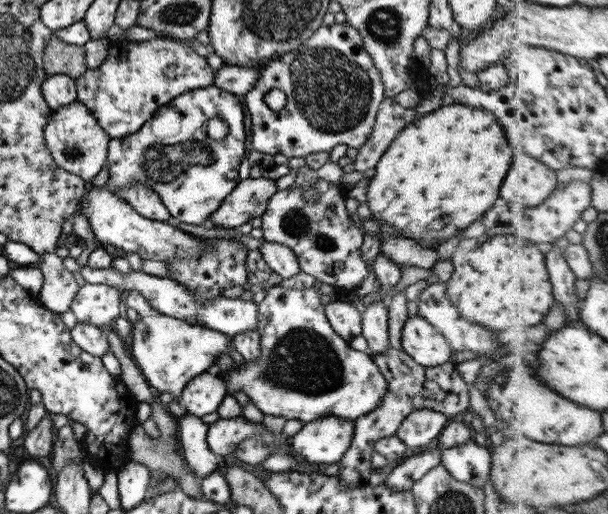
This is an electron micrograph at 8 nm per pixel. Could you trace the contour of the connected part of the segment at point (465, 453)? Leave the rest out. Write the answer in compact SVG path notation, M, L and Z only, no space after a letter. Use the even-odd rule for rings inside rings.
M472 439L465 444L443 448L441 453L441 465L450 472L454 479L481 488L490 478L491 459L491 448L477 445Z

